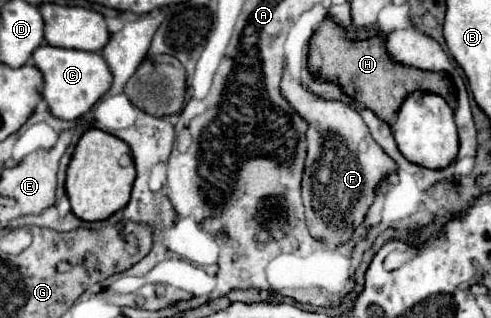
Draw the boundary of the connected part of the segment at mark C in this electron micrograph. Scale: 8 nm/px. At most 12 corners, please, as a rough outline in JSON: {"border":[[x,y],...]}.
{"border":[[43,44],[31,60],[61,120],[89,112],[113,82],[99,52]]}

